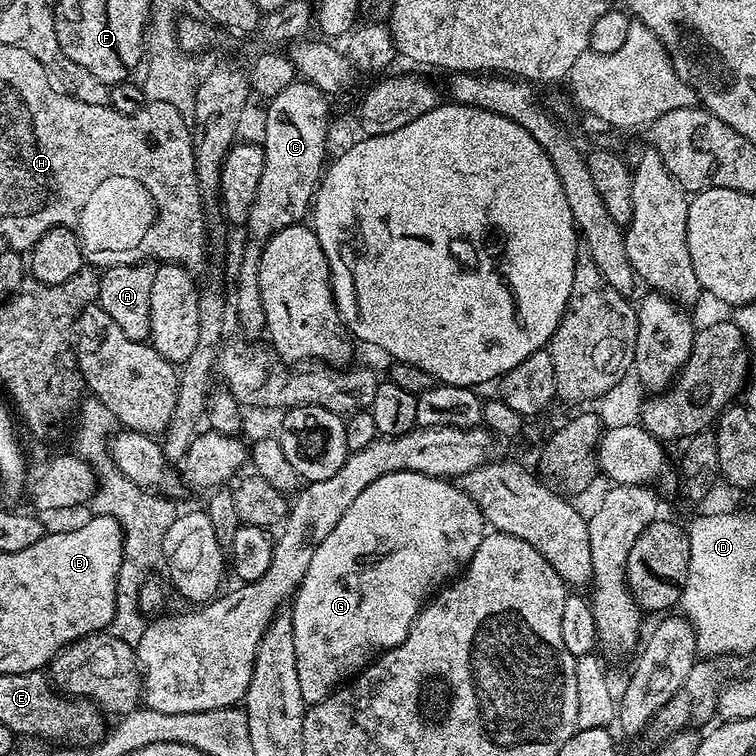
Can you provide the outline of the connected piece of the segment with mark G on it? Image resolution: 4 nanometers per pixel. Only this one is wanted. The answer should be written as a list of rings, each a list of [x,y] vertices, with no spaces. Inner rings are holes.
[[[395,472],[370,482],[370,486],[366,486],[366,490],[362,490],[362,494],[354,498],[354,503],[348,507],[346,514],[342,514],[338,526],[334,526],[334,530],[330,530],[330,534],[326,534],[326,538],[322,538],[322,542],[314,550],[314,558],[310,558],[310,570],[306,570],[306,578],[302,578],[300,587],[297,588],[290,604],[294,622],[294,654],[298,654],[298,686],[302,689],[305,705],[311,706],[322,702],[331,692],[336,691],[345,682],[351,681],[381,652],[397,648],[408,637],[410,626],[416,621],[416,615],[422,611],[425,604],[429,603],[433,593],[445,587],[457,573],[468,567],[484,535],[486,535],[484,515],[480,513],[476,503],[451,479],[417,472]]]

